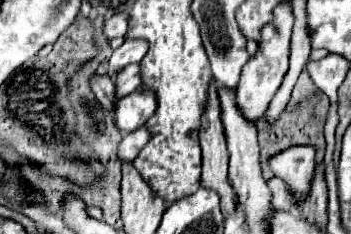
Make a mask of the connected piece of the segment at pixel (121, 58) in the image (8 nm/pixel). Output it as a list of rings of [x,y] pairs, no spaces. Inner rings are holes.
[[[127,38],[123,46],[119,46],[111,60],[109,60],[109,68],[107,68],[107,74],[117,74],[119,70],[123,70],[123,66],[127,64],[133,64],[133,62],[141,62],[143,56],[147,54],[149,50],[149,44],[147,40],[141,40],[141,38]]]

